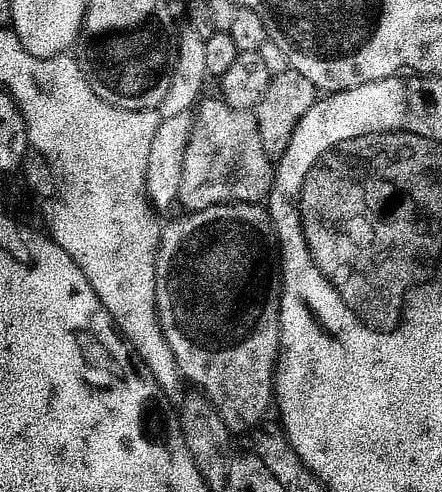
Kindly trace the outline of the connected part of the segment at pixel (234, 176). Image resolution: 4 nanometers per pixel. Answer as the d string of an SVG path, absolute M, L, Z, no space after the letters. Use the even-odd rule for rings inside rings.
M205 97L195 111L195 126L186 148L185 167L182 168L182 184L179 205L193 212L214 208L228 203L263 203L271 195L274 185L274 162L262 144L255 113L235 110L231 101L223 97Z

